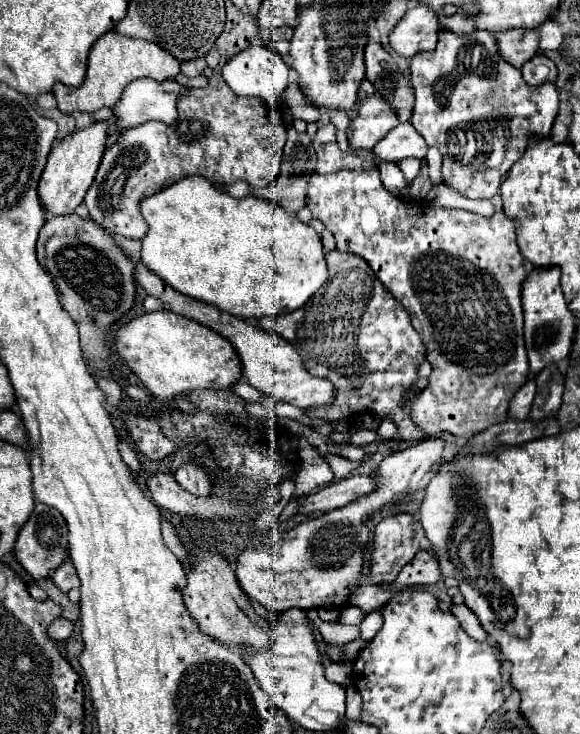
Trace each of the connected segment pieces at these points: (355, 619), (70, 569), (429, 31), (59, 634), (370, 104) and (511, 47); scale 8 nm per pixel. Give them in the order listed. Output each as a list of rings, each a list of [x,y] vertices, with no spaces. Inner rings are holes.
[[[350,605],[350,607],[346,607],[346,609],[340,613],[338,623],[344,623],[344,625],[360,625],[362,619],[364,619],[364,613],[362,613],[358,607]]]
[[[64,561],[64,565],[60,565],[54,575],[52,575],[56,587],[64,593],[68,593],[70,589],[78,589],[80,587],[80,579],[78,579],[78,573],[72,565],[72,561]]]
[[[416,5],[406,11],[390,33],[390,47],[404,59],[412,59],[420,51],[432,51],[438,41],[438,17],[428,5]]]
[[[60,617],[60,619],[56,619],[56,621],[52,621],[48,625],[46,633],[48,633],[48,639],[52,639],[52,641],[64,641],[64,639],[68,639],[72,635],[72,631],[74,631],[74,623]]]
[[[372,93],[362,101],[356,117],[352,119],[348,141],[352,147],[372,149],[398,123],[400,119],[396,117],[396,111],[384,101],[384,97],[380,97],[380,93]]]
[[[508,29],[496,35],[498,49],[502,57],[514,65],[522,67],[528,59],[532,59],[540,47],[540,31],[538,29]]]

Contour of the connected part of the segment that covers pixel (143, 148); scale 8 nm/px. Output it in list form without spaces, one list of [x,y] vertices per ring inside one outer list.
[[[216,73],[208,87],[188,89],[188,93],[180,97],[178,119],[170,127],[160,121],[148,121],[124,131],[118,141],[104,151],[84,203],[90,217],[102,229],[120,237],[142,239],[148,225],[138,211],[138,203],[144,197],[190,175],[202,175],[222,187],[240,179],[248,181],[254,189],[268,187],[280,173],[284,143],[284,123],[270,119],[260,99],[232,93],[222,75]]]

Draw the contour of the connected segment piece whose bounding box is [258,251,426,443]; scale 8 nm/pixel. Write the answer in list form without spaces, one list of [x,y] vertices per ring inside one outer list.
[[[332,251],[326,255],[326,263],[330,277],[306,305],[274,319],[258,319],[262,329],[288,339],[296,347],[312,375],[328,379],[336,389],[332,403],[304,413],[326,423],[354,423],[360,415],[378,415],[380,419],[392,419],[402,441],[416,443],[424,439],[410,417],[418,393],[406,399],[406,391],[420,377],[418,367],[426,361],[426,349],[412,327],[408,311],[380,285],[364,259]]]

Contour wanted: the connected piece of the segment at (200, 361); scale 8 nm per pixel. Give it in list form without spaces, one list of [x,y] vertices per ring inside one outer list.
[[[170,309],[144,313],[120,325],[114,343],[120,359],[160,403],[192,389],[228,389],[240,377],[240,359],[228,339]]]

